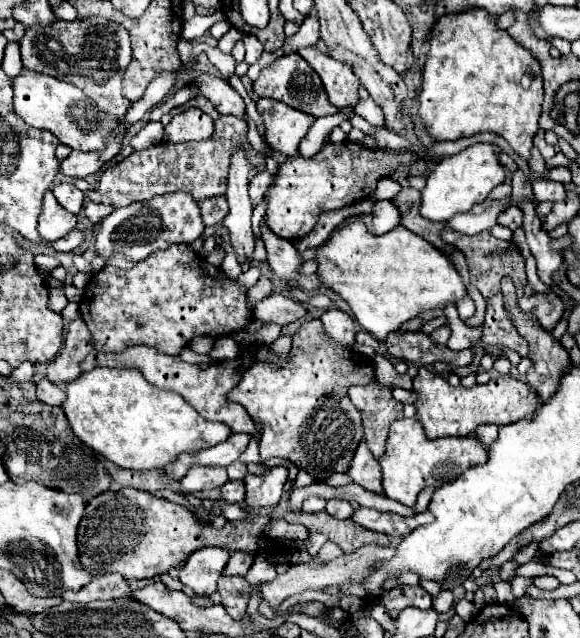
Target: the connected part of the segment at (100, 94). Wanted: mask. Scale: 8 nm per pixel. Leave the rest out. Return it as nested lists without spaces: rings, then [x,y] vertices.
[[[96,16],[84,20],[78,18],[72,22],[60,18],[46,26],[36,24],[32,28],[26,28],[26,34],[18,44],[24,68],[54,76],[82,88],[100,106],[100,110],[122,118],[128,108],[132,108],[132,102],[126,100],[122,94],[122,76],[132,60],[132,50],[128,30],[112,20],[108,24],[104,26],[102,20]]]

